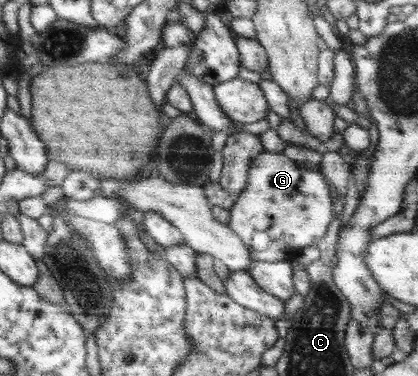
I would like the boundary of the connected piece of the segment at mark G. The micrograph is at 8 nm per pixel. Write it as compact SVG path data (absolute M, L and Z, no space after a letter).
M268 150L261 152L251 161L246 187L235 198L230 212L228 226L240 236L244 245L251 251L253 262L279 262L290 260L304 248L316 246L323 238L328 224L332 222L334 193L324 176L314 170L304 170L290 158L273 154Z

